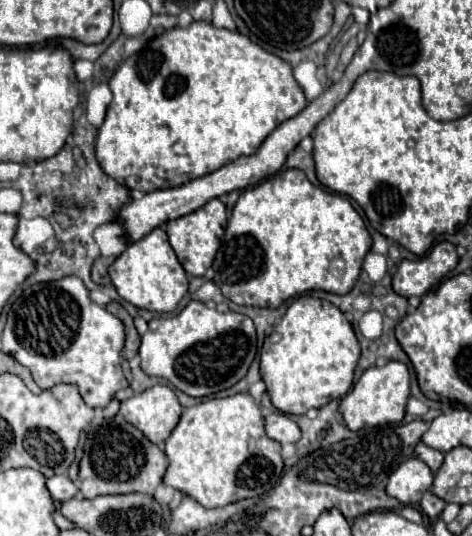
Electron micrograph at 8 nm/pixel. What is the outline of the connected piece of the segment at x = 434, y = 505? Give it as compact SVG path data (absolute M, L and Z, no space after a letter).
M431 490L423 496L423 500L421 500L421 510L423 510L423 514L427 514L429 518L435 518L435 516L439 516L441 514L441 510L445 508L445 500L441 500L439 496L435 496Z

